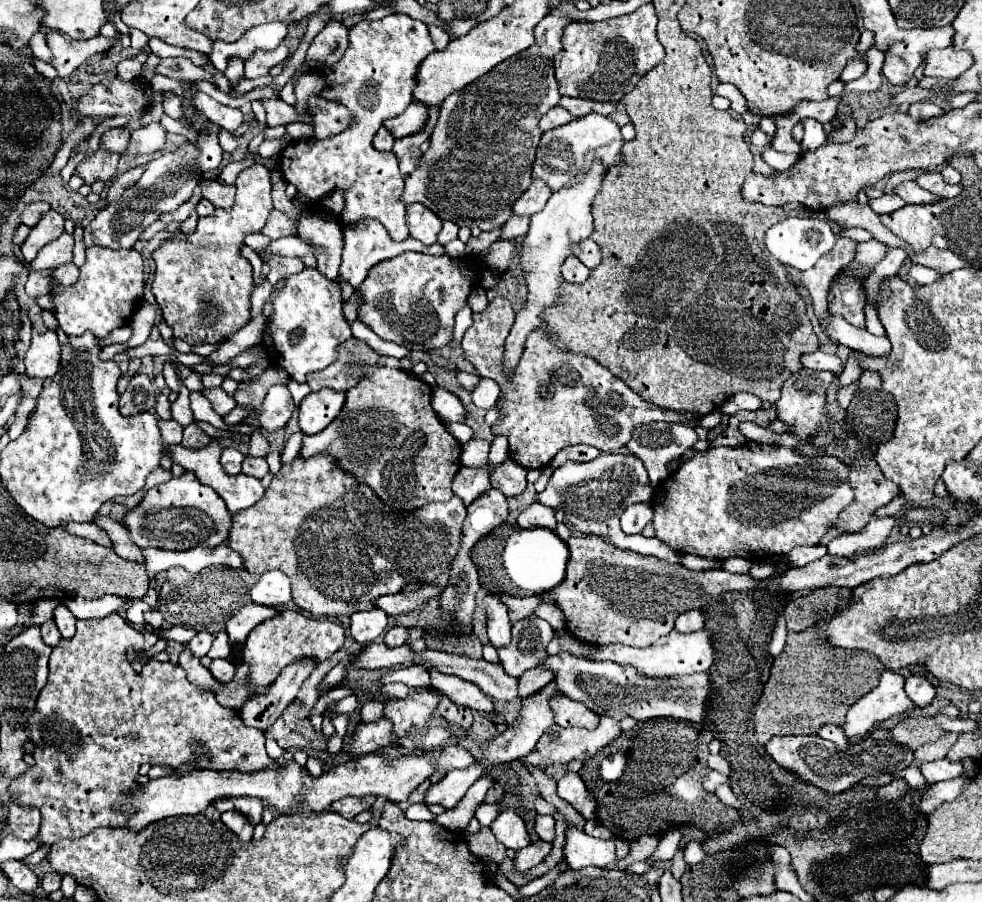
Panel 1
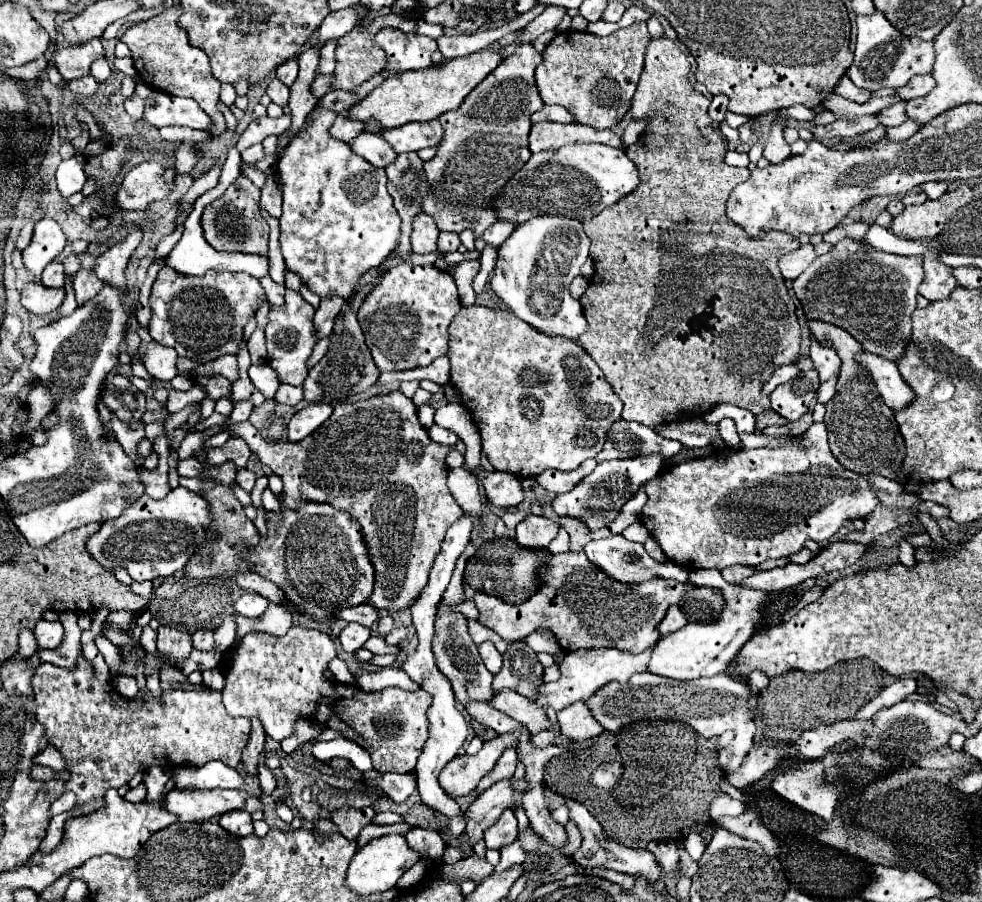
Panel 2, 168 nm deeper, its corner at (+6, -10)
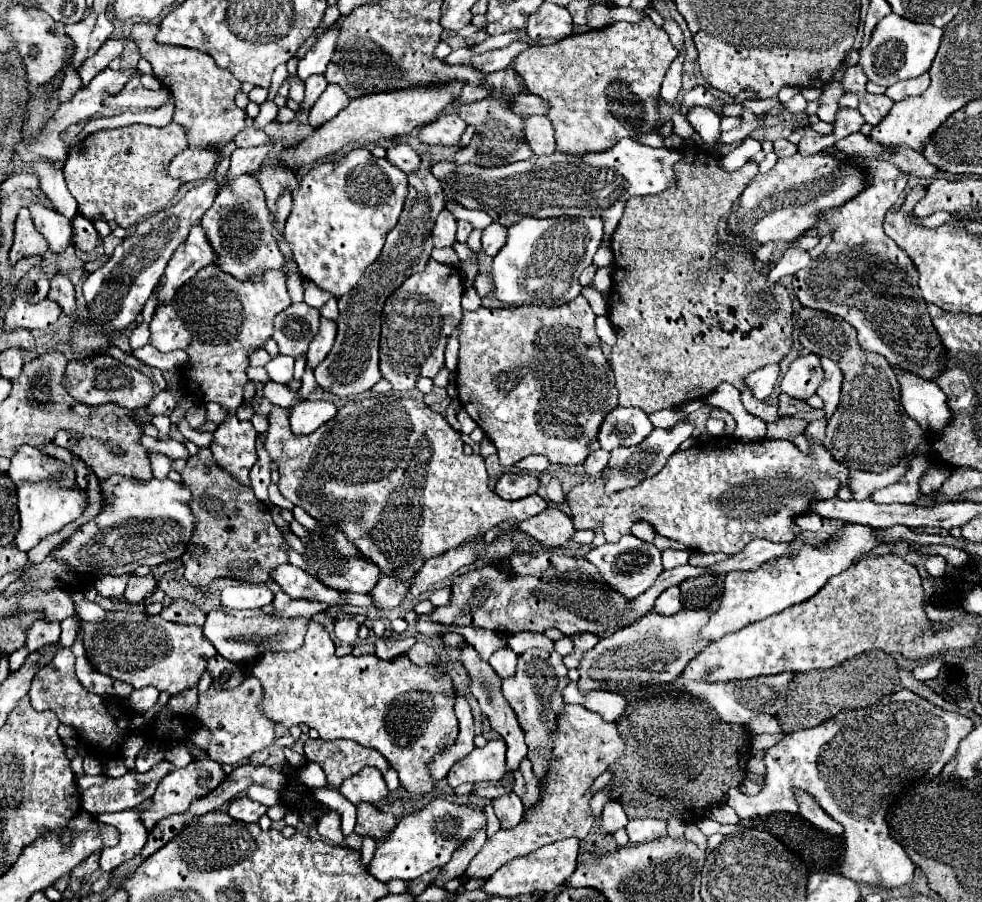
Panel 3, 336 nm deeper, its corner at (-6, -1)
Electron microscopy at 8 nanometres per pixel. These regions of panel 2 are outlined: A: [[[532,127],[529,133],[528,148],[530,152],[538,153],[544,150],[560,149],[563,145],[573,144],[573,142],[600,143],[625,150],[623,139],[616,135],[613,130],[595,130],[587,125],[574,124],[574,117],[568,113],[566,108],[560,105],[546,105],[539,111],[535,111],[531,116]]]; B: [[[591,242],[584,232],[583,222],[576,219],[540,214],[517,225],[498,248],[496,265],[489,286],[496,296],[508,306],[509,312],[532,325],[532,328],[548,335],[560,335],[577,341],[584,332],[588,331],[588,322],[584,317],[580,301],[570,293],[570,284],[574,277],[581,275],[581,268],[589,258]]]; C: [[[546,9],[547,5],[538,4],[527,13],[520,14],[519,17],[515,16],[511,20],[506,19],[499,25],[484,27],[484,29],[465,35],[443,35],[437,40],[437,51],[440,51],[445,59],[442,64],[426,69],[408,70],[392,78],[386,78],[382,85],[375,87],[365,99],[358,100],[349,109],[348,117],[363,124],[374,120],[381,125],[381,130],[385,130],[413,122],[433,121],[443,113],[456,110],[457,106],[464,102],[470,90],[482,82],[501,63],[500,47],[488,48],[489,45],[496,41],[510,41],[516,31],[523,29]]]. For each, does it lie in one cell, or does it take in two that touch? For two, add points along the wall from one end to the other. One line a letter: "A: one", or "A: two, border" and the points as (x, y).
A: two, border (573, 122), (562, 123), (545, 120), (533, 124)
B: one
C: two, border (487, 48), (484, 47), (470, 54), (445, 60)

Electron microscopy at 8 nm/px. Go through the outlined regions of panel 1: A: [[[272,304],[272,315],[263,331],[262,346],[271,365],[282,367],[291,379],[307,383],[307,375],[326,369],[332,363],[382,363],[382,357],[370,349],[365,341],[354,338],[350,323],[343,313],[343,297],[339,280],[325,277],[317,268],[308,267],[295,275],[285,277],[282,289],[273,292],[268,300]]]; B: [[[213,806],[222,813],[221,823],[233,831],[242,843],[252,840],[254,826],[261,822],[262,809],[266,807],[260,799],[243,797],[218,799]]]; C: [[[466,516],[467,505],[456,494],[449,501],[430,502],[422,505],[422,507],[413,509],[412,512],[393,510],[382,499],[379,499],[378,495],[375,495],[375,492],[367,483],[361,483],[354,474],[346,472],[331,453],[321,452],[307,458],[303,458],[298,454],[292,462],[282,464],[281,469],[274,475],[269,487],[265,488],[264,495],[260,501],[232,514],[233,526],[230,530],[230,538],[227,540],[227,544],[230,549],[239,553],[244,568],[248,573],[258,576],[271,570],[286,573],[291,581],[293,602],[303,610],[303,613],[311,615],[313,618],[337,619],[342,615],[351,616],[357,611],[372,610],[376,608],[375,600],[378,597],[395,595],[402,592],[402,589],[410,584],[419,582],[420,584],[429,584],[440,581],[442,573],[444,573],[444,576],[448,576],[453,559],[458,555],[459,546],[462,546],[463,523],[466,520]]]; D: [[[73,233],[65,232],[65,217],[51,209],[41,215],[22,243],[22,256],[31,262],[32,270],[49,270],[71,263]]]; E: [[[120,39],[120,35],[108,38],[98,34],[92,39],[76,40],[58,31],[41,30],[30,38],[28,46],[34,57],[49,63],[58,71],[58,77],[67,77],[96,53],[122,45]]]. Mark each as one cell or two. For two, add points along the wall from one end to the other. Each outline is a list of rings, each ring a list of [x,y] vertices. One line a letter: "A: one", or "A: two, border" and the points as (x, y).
A: two, border (353, 338), (350, 338), (338, 348), (337, 356), (333, 360), (334, 362)
B: two, border (222, 813), (224, 811), (240, 812), (253, 826)
C: one
D: two, border (64, 231), (60, 236), (48, 242), (37, 253), (32, 262)
E: two, border (46, 31), (44, 38), (51, 52), (50, 63)

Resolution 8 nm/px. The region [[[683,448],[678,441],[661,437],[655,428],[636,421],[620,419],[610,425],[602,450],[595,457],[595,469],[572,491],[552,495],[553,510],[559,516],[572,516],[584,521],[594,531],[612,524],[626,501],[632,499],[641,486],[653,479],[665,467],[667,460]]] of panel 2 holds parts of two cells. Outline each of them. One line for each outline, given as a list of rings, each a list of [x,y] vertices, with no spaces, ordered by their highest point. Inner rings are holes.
[[[620,419],[610,425],[602,450],[595,461],[623,460],[657,453],[665,461],[683,448],[678,441],[661,437],[655,428]]]
[[[657,453],[623,460],[597,462],[595,469],[589,473],[572,491],[552,495],[553,510],[559,516],[572,516],[584,521],[594,531],[612,524],[626,501],[632,499],[641,486],[653,479],[665,467],[667,461]]]

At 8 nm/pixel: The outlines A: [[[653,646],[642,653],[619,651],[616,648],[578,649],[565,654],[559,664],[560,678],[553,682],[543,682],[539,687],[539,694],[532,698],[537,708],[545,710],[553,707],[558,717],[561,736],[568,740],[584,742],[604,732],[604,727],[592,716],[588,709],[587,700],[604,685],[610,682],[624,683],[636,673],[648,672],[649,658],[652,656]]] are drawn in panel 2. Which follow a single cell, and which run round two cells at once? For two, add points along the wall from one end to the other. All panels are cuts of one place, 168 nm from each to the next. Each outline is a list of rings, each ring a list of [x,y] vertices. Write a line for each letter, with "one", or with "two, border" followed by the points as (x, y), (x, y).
A: two, border (586, 702), (584, 700), (577, 700), (556, 711)

